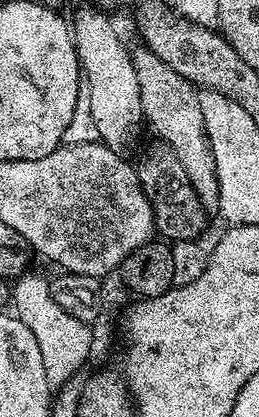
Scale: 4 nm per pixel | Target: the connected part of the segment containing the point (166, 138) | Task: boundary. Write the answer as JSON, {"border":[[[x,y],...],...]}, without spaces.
{"border":[[[138,46],[131,51],[132,65],[138,76],[139,93],[142,97],[142,108],[145,123],[156,132],[155,137],[168,144],[176,155],[191,186],[198,198],[208,210],[215,209],[220,203],[218,190],[217,166],[214,165],[213,147],[205,130],[205,119],[202,118],[199,93],[186,78],[162,62],[148,48]]]}

